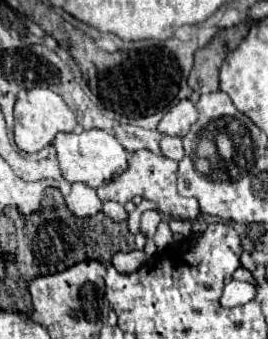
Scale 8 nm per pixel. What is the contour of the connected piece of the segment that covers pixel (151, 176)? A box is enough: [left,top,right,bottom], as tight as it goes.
[97,149,199,223]

